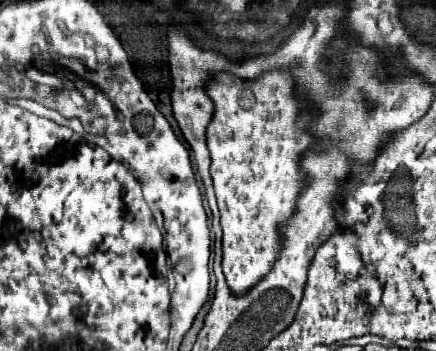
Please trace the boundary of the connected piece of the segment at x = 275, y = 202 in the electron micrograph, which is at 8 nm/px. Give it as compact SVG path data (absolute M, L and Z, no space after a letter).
M278 69L264 73L254 81L238 79L226 71L220 71L206 83L204 91L214 105L212 119L206 127L206 141L212 157L210 173L220 207L220 225L224 231L222 271L230 293L242 297L272 271L284 241L280 225L288 223L294 217L298 199L310 185L306 173L302 173L298 163L304 159L306 151L312 151L318 143L310 127L318 119L320 111L304 91L294 93L296 87L290 73Z

